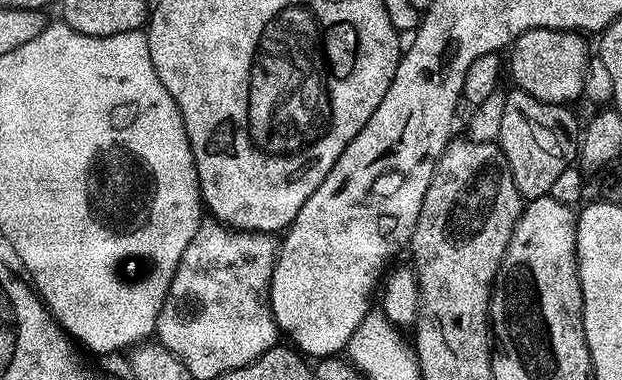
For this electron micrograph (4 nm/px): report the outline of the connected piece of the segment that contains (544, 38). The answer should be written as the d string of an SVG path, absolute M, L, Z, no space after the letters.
M532 27L511 44L509 59L507 55L507 71L513 74L513 79L517 82L514 84L531 97L544 103L572 104L582 98L585 74L589 71L589 47L585 44L585 39L584 34L576 31Z

